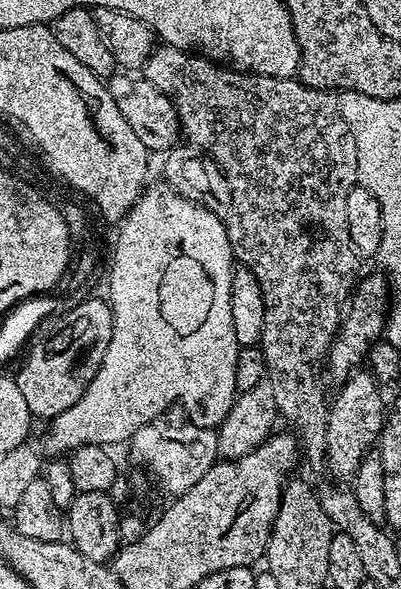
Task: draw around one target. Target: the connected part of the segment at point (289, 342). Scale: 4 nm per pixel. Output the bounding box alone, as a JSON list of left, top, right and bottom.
[143,44,359,466]

